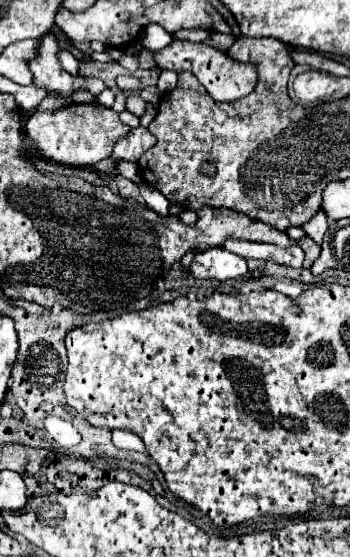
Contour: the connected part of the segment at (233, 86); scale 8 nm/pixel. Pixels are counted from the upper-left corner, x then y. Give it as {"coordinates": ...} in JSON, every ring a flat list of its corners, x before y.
{"coordinates":[[172,41,164,49,154,53,154,61,160,69,172,71,190,71,208,91,214,101,236,101,254,91,256,85,256,67,250,63,238,63,230,59,224,51,208,47,204,43,188,43,188,41]]}

